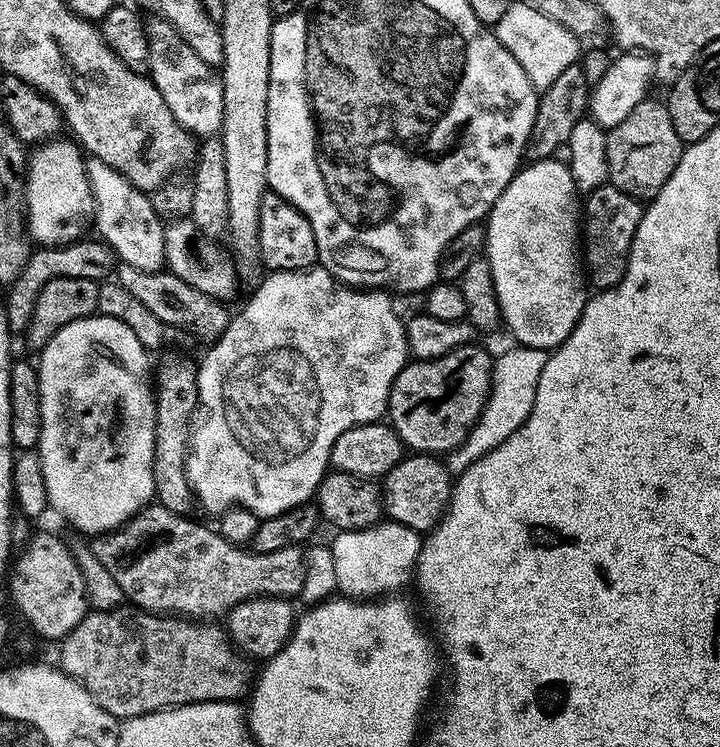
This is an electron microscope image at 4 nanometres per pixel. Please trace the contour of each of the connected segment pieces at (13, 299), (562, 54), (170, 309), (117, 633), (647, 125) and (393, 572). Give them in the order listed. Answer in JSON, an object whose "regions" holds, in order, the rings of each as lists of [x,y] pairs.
{"regions":[[[[100,238],[88,239],[73,240],[71,244],[40,246],[33,251],[32,256],[26,262],[26,266],[22,266],[22,274],[18,274],[18,278],[14,278],[14,282],[7,285],[8,297],[2,300],[8,326],[13,333],[23,333],[27,329],[30,318],[34,314],[34,302],[38,300],[38,294],[42,290],[42,286],[46,286],[46,282],[62,276],[90,278],[97,282],[104,282],[113,275],[118,264],[116,253]]],[[[527,2],[512,3],[494,26],[494,31],[502,46],[506,46],[510,54],[514,54],[518,66],[526,70],[526,78],[530,78],[530,82],[538,90],[550,86],[550,82],[554,82],[554,78],[558,78],[558,74],[562,74],[566,66],[577,63],[582,52],[581,41],[569,28],[534,10]]],[[[121,263],[115,269],[114,276],[123,288],[130,290],[130,294],[134,294],[134,298],[138,298],[142,306],[147,306],[165,326],[177,324],[178,327],[193,332],[198,339],[208,340],[207,342],[219,340],[228,328],[232,316],[224,309],[227,307],[221,301],[202,294],[202,290],[186,286],[186,282],[182,282],[182,278],[178,278],[173,272],[143,272],[135,266]]],[[[128,606],[105,612],[92,610],[64,637],[59,645],[58,664],[66,675],[76,679],[99,702],[102,710],[121,721],[183,704],[201,704],[211,700],[236,702],[241,699],[240,695],[243,697],[249,691],[253,683],[253,661],[237,651],[229,633],[216,624],[219,623],[201,622],[196,618],[181,618],[171,614],[153,614]]],[[[646,98],[618,126],[607,133],[606,162],[608,163],[607,179],[618,190],[630,194],[641,202],[652,201],[666,186],[670,174],[678,166],[685,145],[680,143],[678,130],[674,130],[674,122],[670,122],[667,103],[660,104],[653,98]]],[[[381,522],[363,528],[362,530],[350,530],[349,532],[337,531],[332,540],[332,576],[336,584],[341,588],[343,595],[348,598],[376,598],[379,592],[383,594],[396,590],[400,579],[413,571],[416,560],[420,557],[421,533],[407,528],[404,524],[395,522]]]]}

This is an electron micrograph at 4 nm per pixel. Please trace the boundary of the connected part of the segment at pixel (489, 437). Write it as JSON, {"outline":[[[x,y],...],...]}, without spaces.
{"outline":[[[512,346],[509,352],[498,355],[492,362],[492,385],[488,387],[488,400],[484,403],[484,409],[474,422],[470,434],[465,438],[464,443],[458,448],[447,453],[446,463],[449,472],[459,474],[465,472],[473,462],[484,456],[485,452],[494,450],[530,414],[534,406],[534,398],[538,390],[538,378],[541,370],[546,366],[549,353],[542,348],[525,348],[523,346]]]}

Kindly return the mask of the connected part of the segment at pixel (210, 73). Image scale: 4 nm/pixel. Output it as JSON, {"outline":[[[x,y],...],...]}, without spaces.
{"outline":[[[149,19],[146,24],[150,42],[149,79],[162,94],[175,120],[188,132],[200,138],[217,135],[224,121],[224,99],[219,73],[199,58],[167,20],[155,19]]]}

